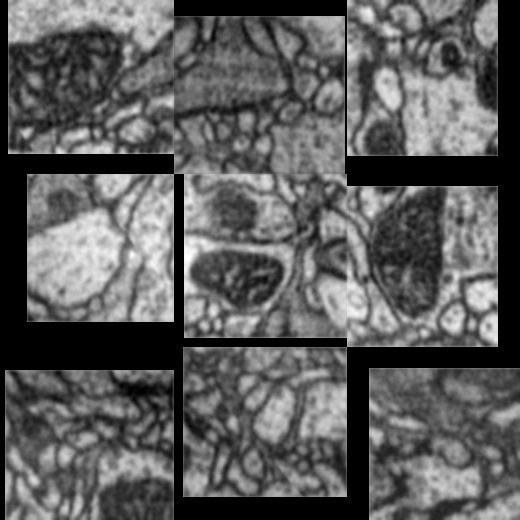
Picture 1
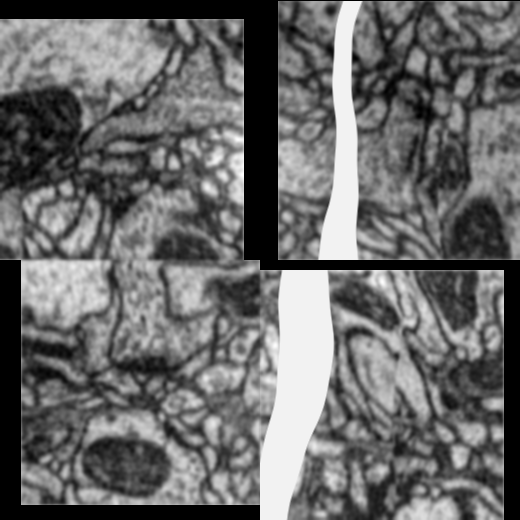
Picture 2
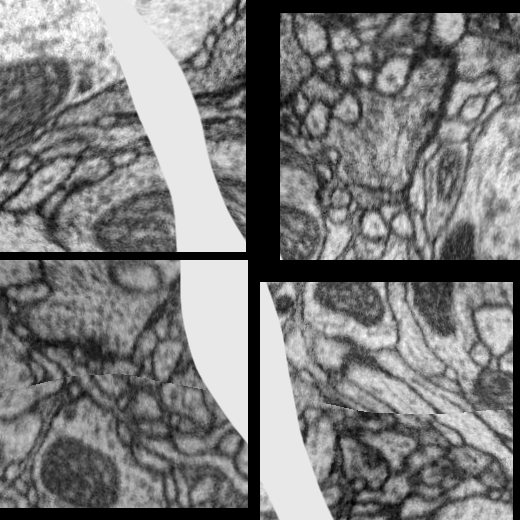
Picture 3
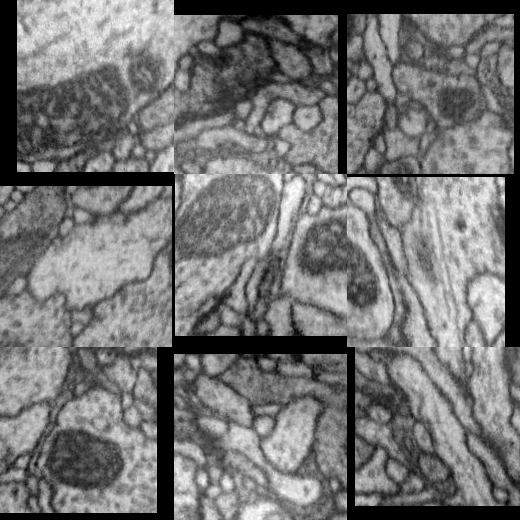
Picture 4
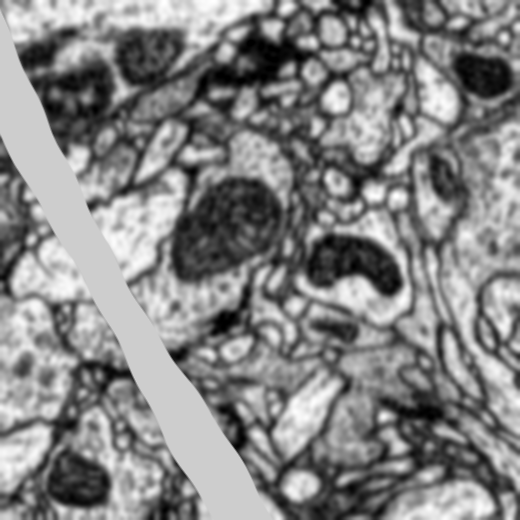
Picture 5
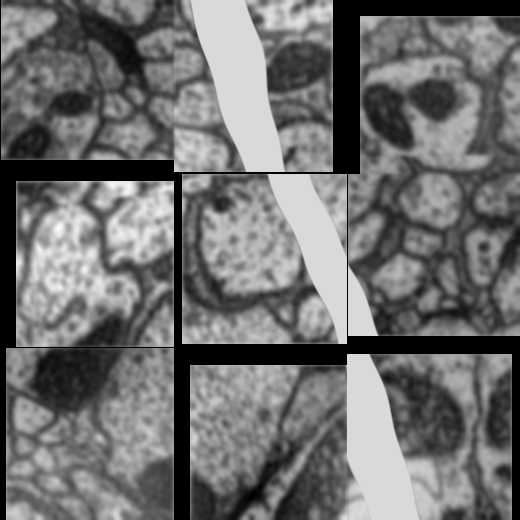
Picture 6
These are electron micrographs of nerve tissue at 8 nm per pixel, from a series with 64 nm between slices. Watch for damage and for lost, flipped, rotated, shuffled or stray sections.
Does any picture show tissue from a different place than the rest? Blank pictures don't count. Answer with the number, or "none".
6

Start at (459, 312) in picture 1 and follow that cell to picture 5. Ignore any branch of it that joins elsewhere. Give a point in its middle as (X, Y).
(487, 333)

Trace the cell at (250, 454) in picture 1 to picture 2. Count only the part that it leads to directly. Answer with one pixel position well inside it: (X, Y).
(243, 484)

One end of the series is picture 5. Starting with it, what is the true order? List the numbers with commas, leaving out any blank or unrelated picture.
5, 4, 3, 2, 1

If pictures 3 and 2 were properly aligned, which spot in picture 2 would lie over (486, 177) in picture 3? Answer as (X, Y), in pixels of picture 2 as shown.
(493, 180)

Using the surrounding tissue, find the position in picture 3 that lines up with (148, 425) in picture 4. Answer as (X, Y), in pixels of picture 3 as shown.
(137, 450)

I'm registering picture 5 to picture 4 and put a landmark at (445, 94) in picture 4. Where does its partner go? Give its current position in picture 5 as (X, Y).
(473, 67)

